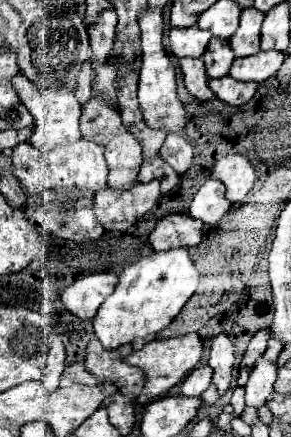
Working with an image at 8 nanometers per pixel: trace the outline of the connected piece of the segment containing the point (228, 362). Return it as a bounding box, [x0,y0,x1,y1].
[208,334,234,396]

